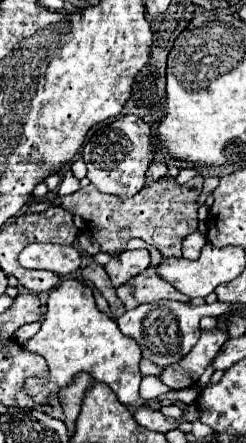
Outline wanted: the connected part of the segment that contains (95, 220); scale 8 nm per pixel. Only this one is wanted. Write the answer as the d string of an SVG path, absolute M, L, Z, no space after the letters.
M195 176L185 186L177 186L173 178L161 178L133 198L119 198L103 194L89 184L71 196L29 202L25 212L45 212L49 206L63 206L71 214L79 214L89 226L93 238L99 242L101 250L107 254L121 254L131 238L141 238L145 244L157 248L163 258L179 258L183 238L197 230L197 198L201 194L201 186L203 176Z

